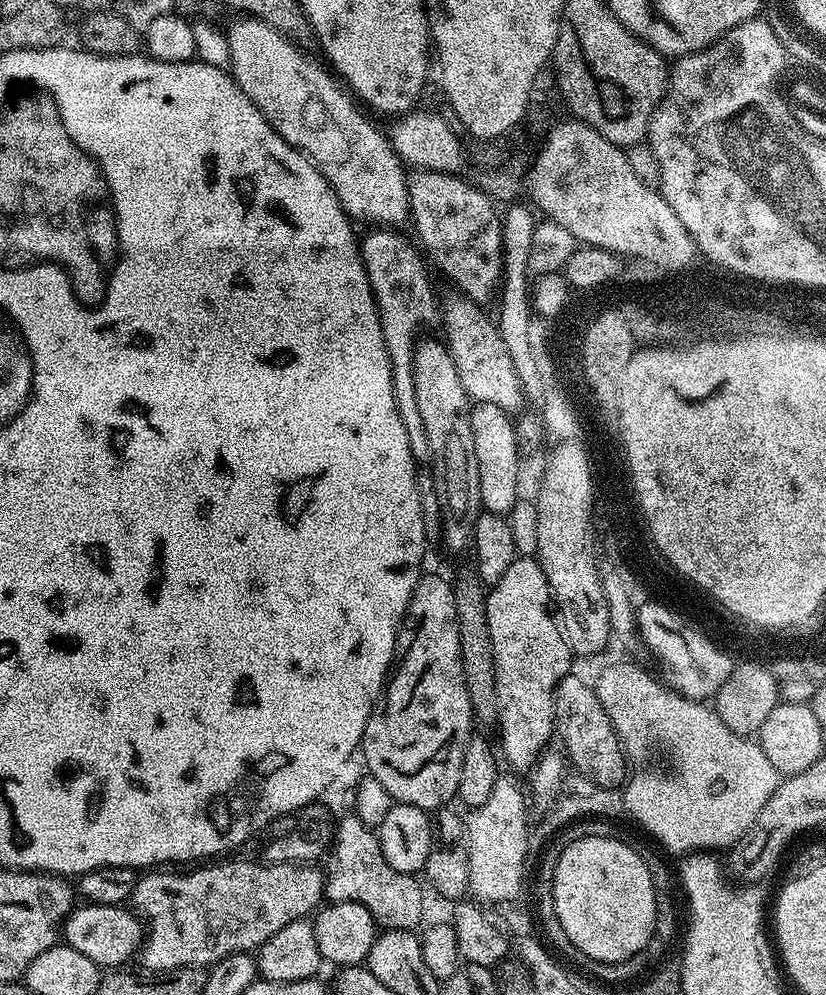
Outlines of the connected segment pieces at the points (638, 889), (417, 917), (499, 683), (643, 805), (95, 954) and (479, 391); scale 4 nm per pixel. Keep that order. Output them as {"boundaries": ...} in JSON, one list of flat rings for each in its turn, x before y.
{"boundaries":[[[593,834,570,842,554,866,552,897,564,939,588,960,617,964,645,951,656,929,656,887,650,878,648,861,628,844,612,836]],[[355,814,339,817,336,824,336,835,332,838,332,846,327,853,328,868,323,869,324,874,324,895,333,904,338,902,358,902,370,910,370,914,376,919,381,929,387,930,416,930,421,927,423,918,423,898,426,895,425,889,420,889,420,884,415,875,407,872,394,870,390,862,382,854,379,835,373,829,367,828]],[[520,556,507,568,506,574,487,589,486,595,486,622,490,626,490,642,494,642,494,691,498,694,495,727,500,728,499,751,502,756,504,751,510,767,527,773,549,747,548,739,553,739,552,695,561,678,571,673,574,653,550,607,548,579,539,559]],[[608,664,599,669,594,679,598,702,604,707,624,751,627,768,626,783,622,788,624,804,628,807,629,814,668,852,696,854,701,850,716,850,712,848,731,849,733,846,739,845,740,839,750,830,750,826,754,826,754,818,758,818,762,806,766,806,766,802,770,802,770,794,774,794,774,790,780,784,782,774,776,769,774,762,770,762,770,758,766,758,766,754,760,749,759,743,755,739,734,734,734,730,730,730,728,720,723,715,720,717,714,709,707,708,709,706,707,703,688,700,661,683,655,675,653,676,636,664]],[[87,902,73,907,62,925,63,943,69,944,78,954,86,954,90,962,99,964,101,969,116,970,128,959,135,957,142,947,142,921,135,911,115,904,102,906]],[[456,294,456,297,443,301,440,314,444,324,444,337,448,352,454,358,458,378,469,399,475,403,489,402,509,412,519,413,526,402,523,387,517,376,516,363,511,358,506,344,502,340,497,323,486,316,477,301]]]}

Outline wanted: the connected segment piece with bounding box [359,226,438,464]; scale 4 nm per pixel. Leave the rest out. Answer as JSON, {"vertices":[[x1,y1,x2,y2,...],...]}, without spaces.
{"vertices":[[383,226,377,227,368,237,359,241,360,257,364,263,364,269,368,275,368,281,374,294,374,302,378,310,378,318,382,326,382,338,386,346,386,354,390,358,392,367,392,385,394,386,394,402,398,406,398,418,402,418,402,426,406,426,406,438,410,438,410,450,417,463,427,463,431,456,429,454,429,443,426,439,426,426,422,426,422,417,418,411,418,401,414,398,414,350,421,335,420,327,423,324,437,323,438,300,432,293,432,280,416,253,416,248,404,236,399,236,399,231,389,230]]}

